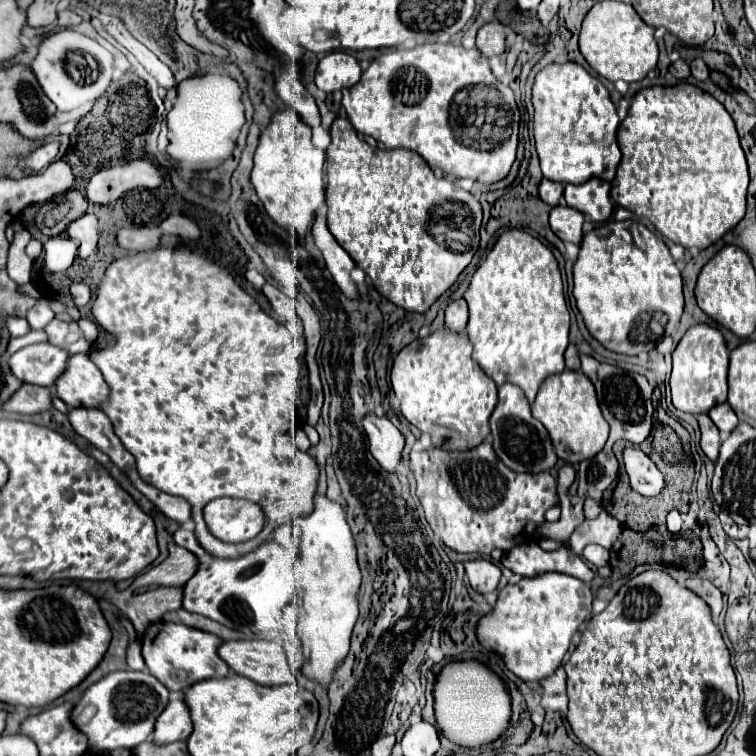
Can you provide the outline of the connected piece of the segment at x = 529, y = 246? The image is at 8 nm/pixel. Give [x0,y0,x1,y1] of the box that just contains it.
[464,229,570,403]

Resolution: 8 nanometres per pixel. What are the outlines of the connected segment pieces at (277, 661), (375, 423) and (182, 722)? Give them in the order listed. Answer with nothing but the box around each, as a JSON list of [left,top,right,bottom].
[[218,641,294,685],[364,415,404,473],[152,699,192,745]]

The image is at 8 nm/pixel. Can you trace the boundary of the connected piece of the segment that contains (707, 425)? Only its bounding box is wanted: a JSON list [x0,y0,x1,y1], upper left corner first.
[698,413,720,461]

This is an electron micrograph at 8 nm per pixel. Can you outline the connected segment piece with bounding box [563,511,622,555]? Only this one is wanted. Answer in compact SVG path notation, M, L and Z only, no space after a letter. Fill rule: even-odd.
M602 511L596 519L592 521L586 519L563 545L581 555L588 544L614 545L620 533L622 533L622 523L612 515L608 515L606 511Z

